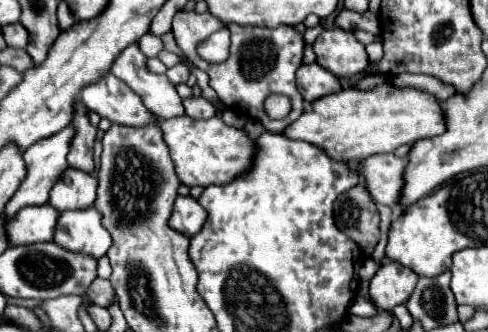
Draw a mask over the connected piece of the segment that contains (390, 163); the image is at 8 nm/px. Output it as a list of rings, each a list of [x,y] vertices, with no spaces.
[[[393,153],[387,155],[375,155],[367,157],[359,169],[359,173],[365,177],[367,191],[377,203],[383,203],[387,207],[397,207],[401,199],[401,189],[405,185],[405,167],[407,157],[397,157]]]

